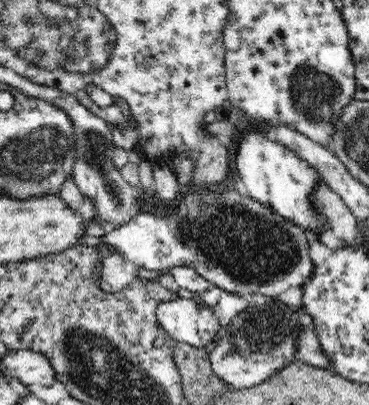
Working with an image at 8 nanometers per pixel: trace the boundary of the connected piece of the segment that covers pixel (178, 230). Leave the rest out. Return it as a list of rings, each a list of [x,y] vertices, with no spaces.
[[[234,187],[217,188],[213,192],[199,193],[181,190],[171,204],[157,208],[141,208],[139,213],[117,231],[118,252],[138,267],[167,272],[173,266],[197,270],[209,283],[228,291],[249,297],[262,293],[272,297],[287,291],[293,285],[304,285],[314,272],[309,258],[309,239],[296,225],[266,208],[251,196],[239,194]]]

